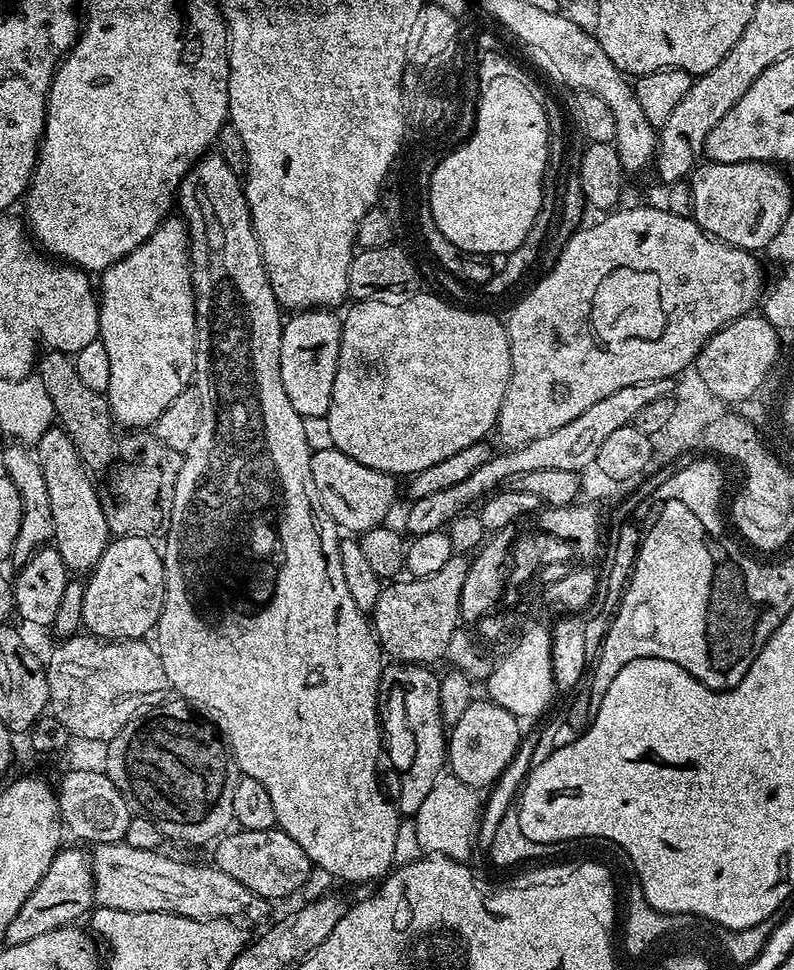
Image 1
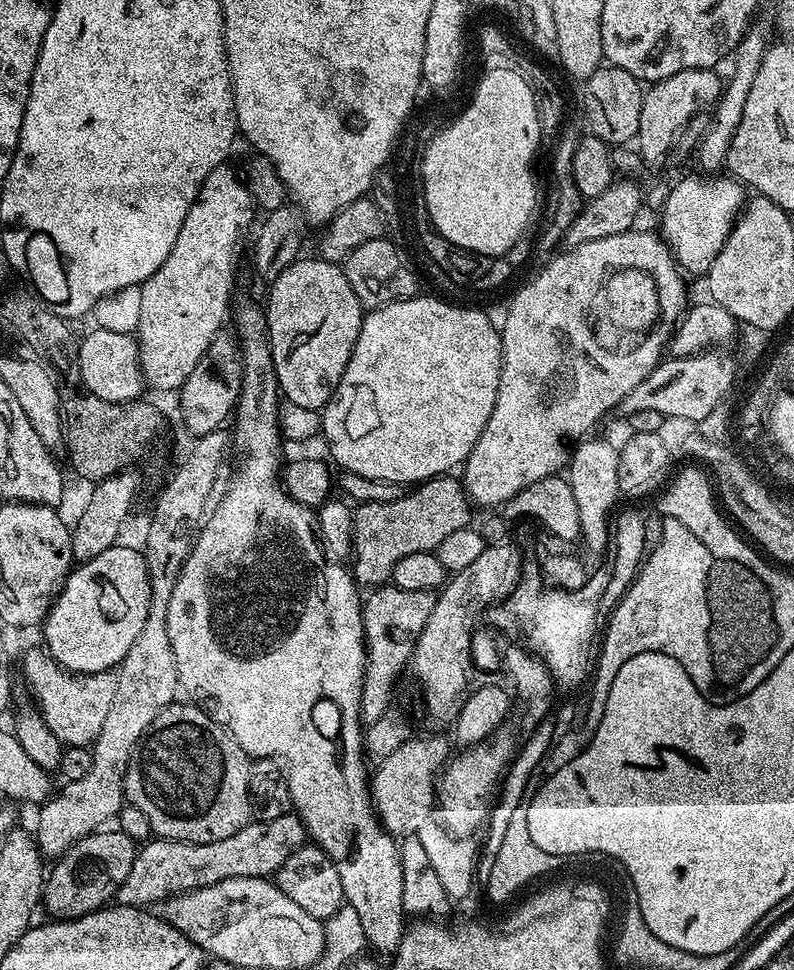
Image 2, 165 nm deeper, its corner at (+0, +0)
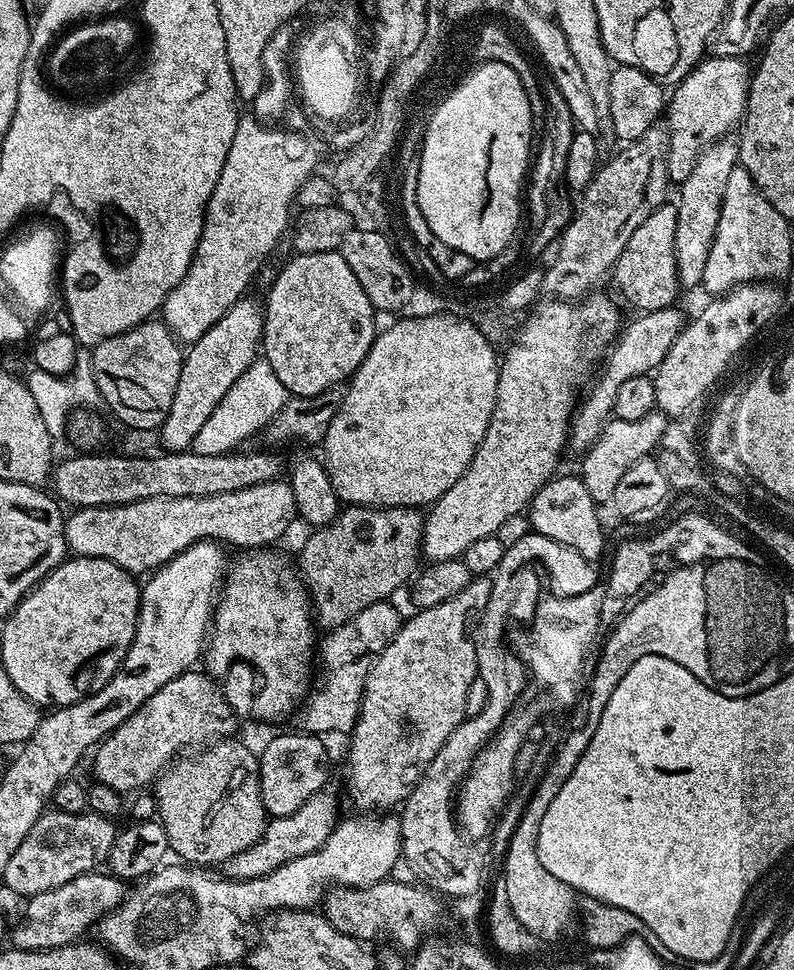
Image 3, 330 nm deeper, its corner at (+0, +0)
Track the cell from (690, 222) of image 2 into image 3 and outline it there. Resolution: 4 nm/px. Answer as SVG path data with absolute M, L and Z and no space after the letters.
M666 202L638 230L634 230L626 250L618 258L614 269L616 288L633 304L637 313L653 312L673 307L677 303L676 292L681 291L676 259L674 258L674 226L676 225L676 204Z

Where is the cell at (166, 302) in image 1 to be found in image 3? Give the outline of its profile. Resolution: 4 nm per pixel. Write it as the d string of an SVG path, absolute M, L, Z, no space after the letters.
M240 118L238 130L234 130L234 142L230 142L230 154L226 154L222 174L218 174L214 194L210 194L210 202L206 206L202 238L198 238L194 258L182 282L178 282L178 286L174 286L174 290L170 290L164 300L162 319L177 341L189 345L202 338L202 334L206 334L206 330L210 330L210 326L214 326L214 322L218 322L218 318L222 318L222 314L226 314L226 310L230 310L230 306L234 306L234 302L238 302L247 293L244 291L251 286L264 259L275 250L276 243L283 236L285 239L300 188L298 181L300 176L308 176L308 168L313 168L315 160L314 146L304 144L300 136L268 132L260 128L258 122Z

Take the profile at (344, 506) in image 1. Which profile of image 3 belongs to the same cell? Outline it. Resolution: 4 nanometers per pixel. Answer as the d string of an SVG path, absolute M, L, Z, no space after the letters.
M279 478L272 481L264 481L258 485L246 486L244 489L234 490L230 493L218 493L213 496L206 497L150 497L145 500L134 501L130 504L118 504L115 507L77 507L72 513L73 516L69 515L64 522L64 533L66 534L66 542L68 543L69 553L75 554L76 556L93 556L94 558L103 558L103 560L109 560L114 562L118 566L122 566L122 570L131 572L133 574L151 573L157 568L163 568L169 560L172 560L182 550L186 550L192 544L197 544L199 540L215 540L217 542L225 542L229 540L232 544L237 544L238 547L244 548L240 550L264 550L267 544L272 544L288 527L291 526L292 520L297 519L296 515L296 503L294 502L294 490L288 485L287 479Z

